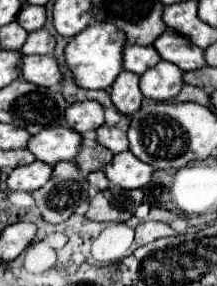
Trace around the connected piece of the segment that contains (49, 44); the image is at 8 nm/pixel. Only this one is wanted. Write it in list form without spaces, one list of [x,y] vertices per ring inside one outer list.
[[[38,29],[28,35],[28,41],[24,43],[22,51],[24,51],[24,55],[34,55],[34,53],[36,55],[52,55],[54,47],[56,47],[54,35],[50,35],[46,29]]]

